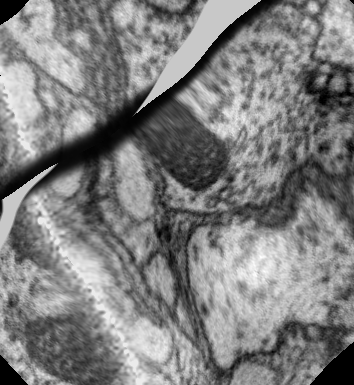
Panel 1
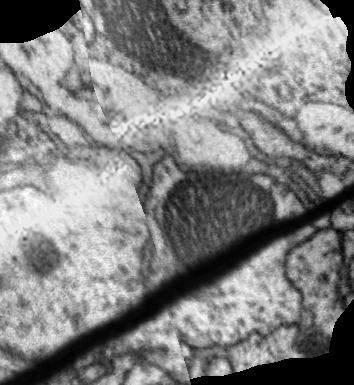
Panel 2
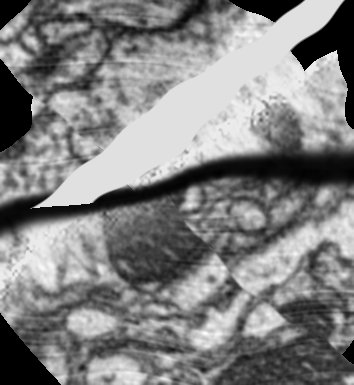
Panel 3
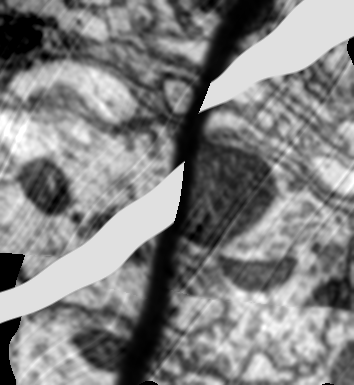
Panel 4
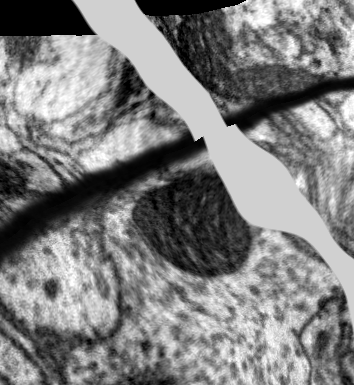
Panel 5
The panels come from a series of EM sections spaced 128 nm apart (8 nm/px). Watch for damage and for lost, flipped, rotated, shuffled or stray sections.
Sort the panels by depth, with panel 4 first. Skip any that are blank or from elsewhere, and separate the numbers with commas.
4, 3, 2, 5, 1

